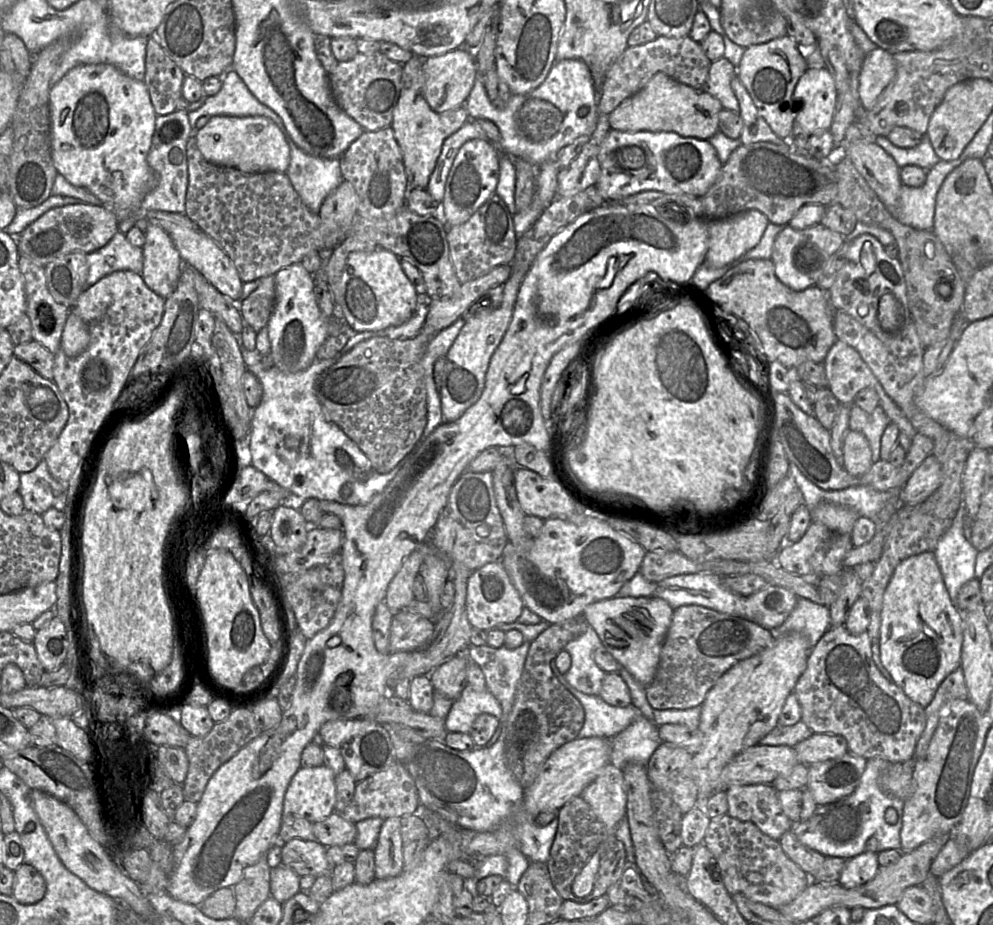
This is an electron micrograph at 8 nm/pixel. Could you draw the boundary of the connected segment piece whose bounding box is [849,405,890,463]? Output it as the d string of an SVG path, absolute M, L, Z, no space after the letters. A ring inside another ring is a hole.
M856 405L850 406L849 429L862 433L869 442L873 463L880 459L881 438L890 423L885 411L878 405L871 413Z

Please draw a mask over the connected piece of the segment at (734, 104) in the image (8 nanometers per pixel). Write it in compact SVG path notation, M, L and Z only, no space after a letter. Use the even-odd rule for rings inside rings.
M722 57L712 62L702 91L718 99L724 109L739 113L739 101L731 87L735 75L737 75L737 68Z

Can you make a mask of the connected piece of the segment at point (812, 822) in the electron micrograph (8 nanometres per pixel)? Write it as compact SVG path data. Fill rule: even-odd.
M881 758L868 759L860 783L852 794L832 803L817 805L809 819L794 824L794 834L799 842L825 857L843 859L851 859L864 852L866 842L870 837L877 838L879 851L900 850L905 800L889 795L880 785L880 777L890 764ZM889 807L897 812L895 824L889 824L885 820L885 811Z

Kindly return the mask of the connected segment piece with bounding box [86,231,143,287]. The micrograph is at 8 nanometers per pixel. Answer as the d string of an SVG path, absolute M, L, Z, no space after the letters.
M120 231L105 246L86 257L89 268L86 287L115 271L129 270L141 275L143 270L142 248L132 246Z

